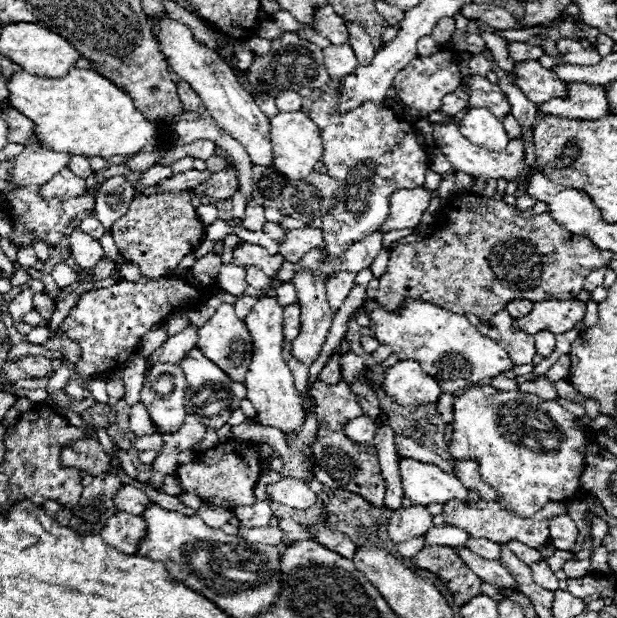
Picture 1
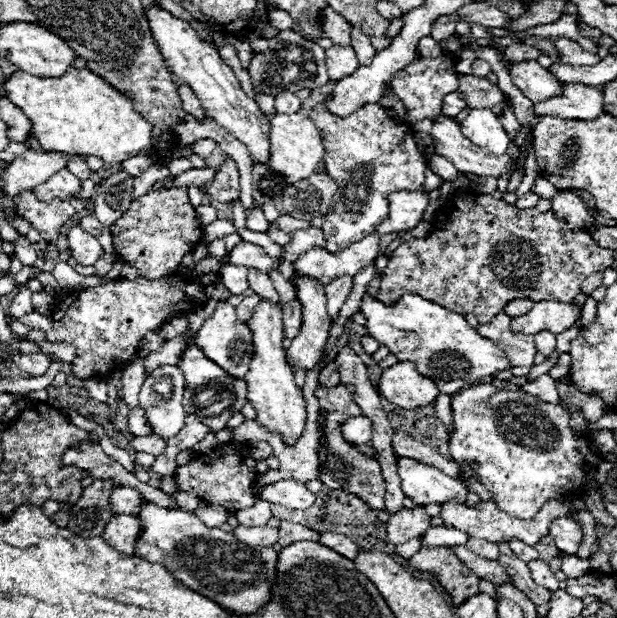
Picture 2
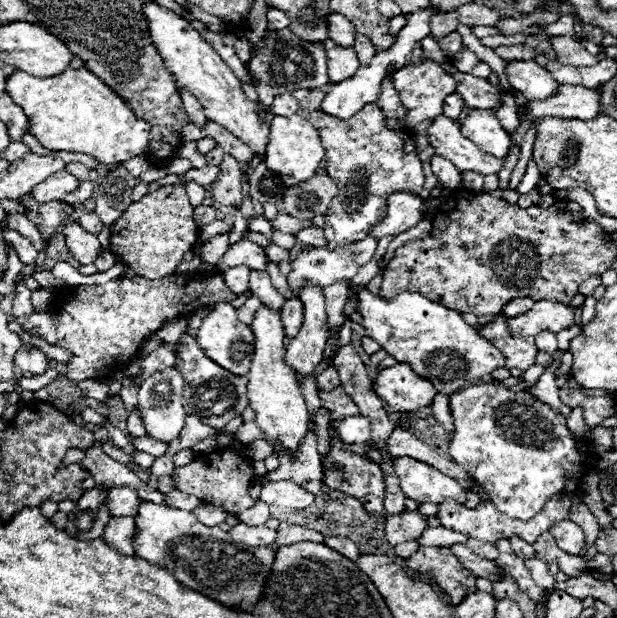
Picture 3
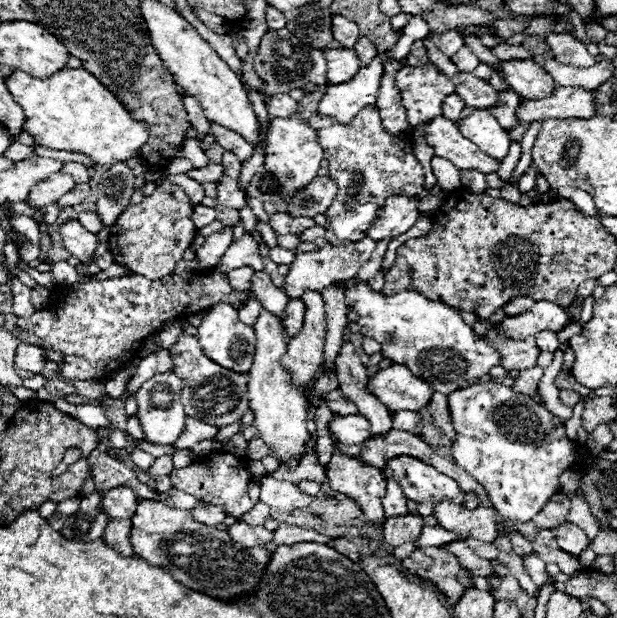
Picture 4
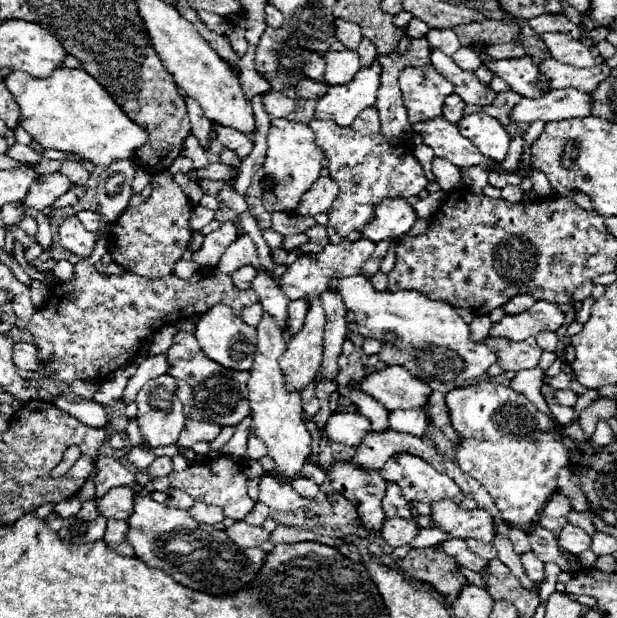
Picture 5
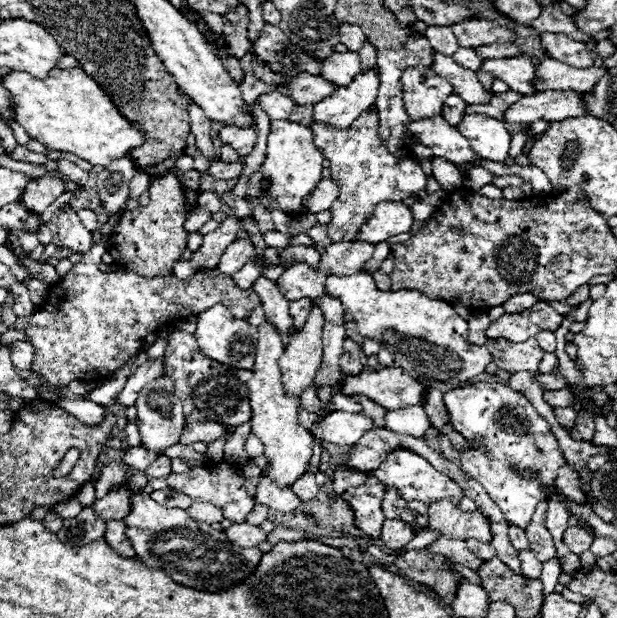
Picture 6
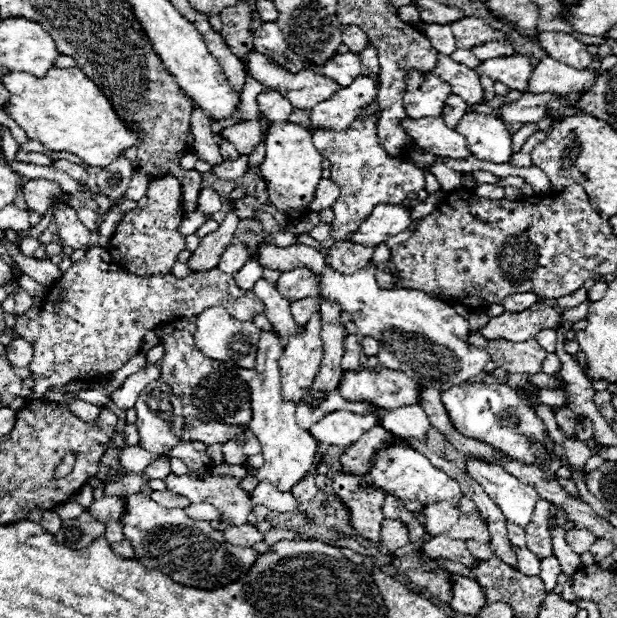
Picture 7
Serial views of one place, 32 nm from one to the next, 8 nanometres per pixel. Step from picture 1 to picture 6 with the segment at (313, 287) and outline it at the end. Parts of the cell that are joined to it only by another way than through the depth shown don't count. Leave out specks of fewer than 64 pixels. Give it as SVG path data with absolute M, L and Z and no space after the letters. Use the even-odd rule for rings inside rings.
M316 304L304 328L290 336L290 342L280 356L282 386L286 396L298 398L308 386L312 386L314 376L322 364L322 326L324 316Z

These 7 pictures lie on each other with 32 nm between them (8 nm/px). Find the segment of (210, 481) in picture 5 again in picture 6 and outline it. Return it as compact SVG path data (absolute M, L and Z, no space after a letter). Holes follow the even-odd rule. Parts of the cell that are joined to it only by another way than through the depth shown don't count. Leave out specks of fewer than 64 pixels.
M224 460L220 464L212 464L210 468L192 468L184 474L174 474L172 472L166 478L166 482L168 482L168 488L190 496L194 502L208 502L208 504L218 506L224 512L224 518L232 520L234 524L246 522L246 516L254 508L254 500L248 496L248 492L244 488L244 478L236 476L232 472L232 464L228 464Z

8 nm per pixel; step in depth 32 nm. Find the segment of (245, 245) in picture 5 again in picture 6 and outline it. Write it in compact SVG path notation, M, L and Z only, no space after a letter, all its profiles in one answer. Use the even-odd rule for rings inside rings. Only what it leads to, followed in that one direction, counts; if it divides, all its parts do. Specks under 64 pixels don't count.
M238 240L238 242L232 242L224 250L216 268L224 274L234 274L234 272L238 272L238 268L242 268L244 264L248 264L252 260L256 260L254 246L248 240Z

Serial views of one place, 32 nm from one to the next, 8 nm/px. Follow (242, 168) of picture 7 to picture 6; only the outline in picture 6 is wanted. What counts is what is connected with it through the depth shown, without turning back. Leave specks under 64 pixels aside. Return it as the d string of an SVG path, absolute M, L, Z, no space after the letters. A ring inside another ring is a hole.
M240 158L238 162L216 162L210 164L210 170L206 174L214 176L216 180L232 180L232 178L240 178L244 168L244 158Z

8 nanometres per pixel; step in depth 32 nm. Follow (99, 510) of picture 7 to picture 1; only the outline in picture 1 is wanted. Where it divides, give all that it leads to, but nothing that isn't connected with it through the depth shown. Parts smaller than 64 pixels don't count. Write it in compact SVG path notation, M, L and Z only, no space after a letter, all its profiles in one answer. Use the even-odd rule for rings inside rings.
M122 486L116 496L114 496L114 504L118 508L118 512L134 512L134 514L142 514L144 508L148 504L152 504L146 494L134 486Z

